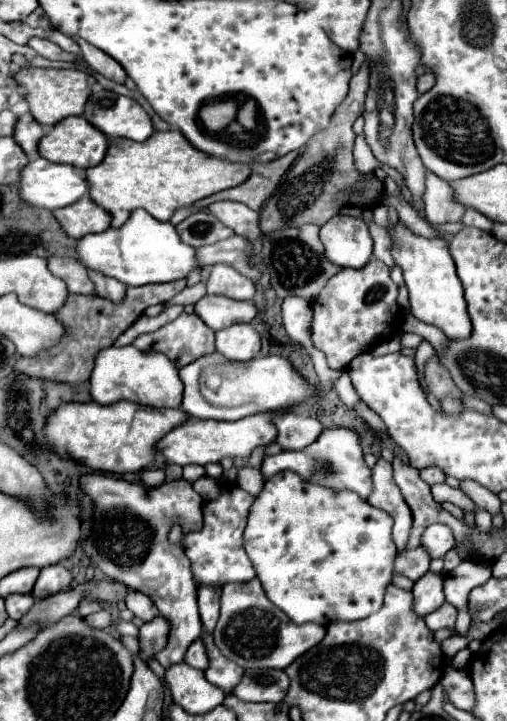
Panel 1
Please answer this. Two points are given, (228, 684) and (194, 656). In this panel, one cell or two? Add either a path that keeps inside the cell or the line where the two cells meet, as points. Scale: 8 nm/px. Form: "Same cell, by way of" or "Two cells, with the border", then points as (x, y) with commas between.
Two cells, with the border (200, 638), (203, 640), (203, 643), (205, 644), (209, 660), (209, 666), (207, 667), (207, 669), (205, 669), (204, 672)

